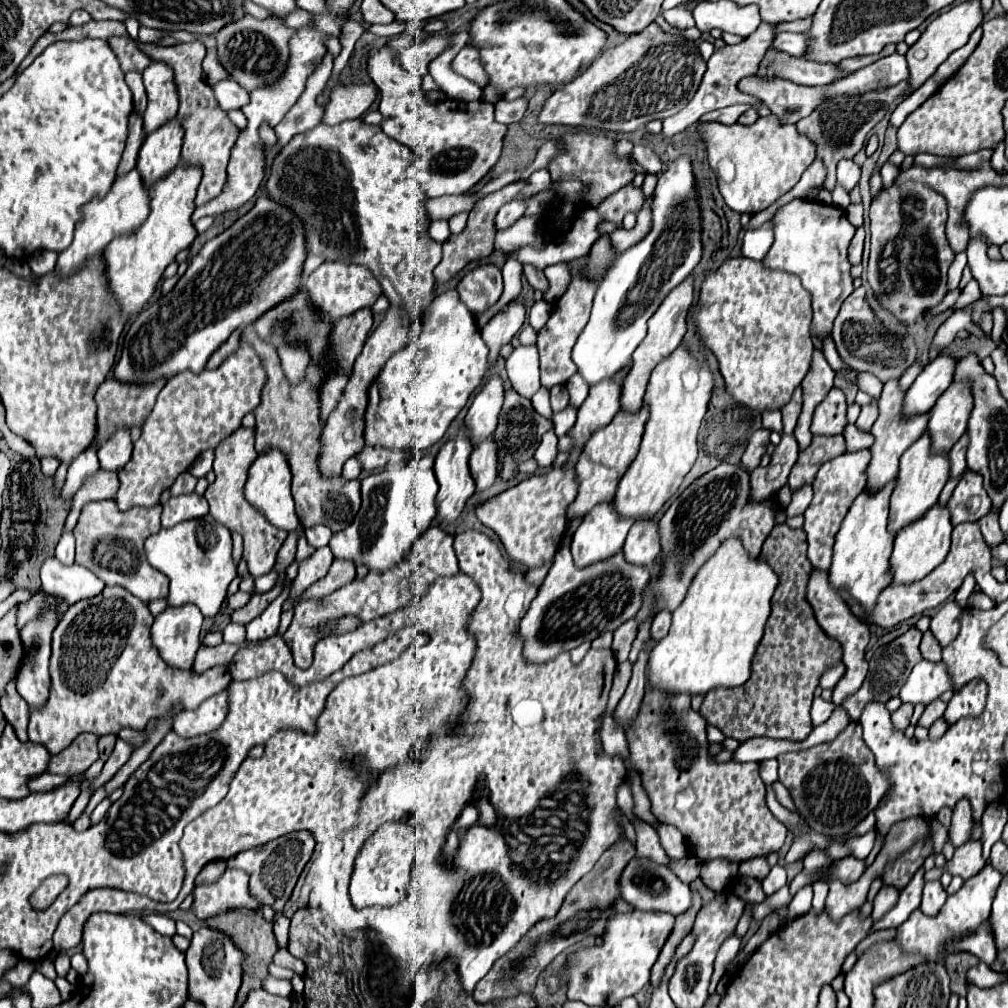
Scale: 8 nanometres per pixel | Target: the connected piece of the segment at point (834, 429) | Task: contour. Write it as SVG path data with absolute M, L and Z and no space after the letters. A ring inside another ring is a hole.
M832 388L826 396L826 400L816 408L814 420L812 420L812 434L814 436L836 436L844 434L844 428L848 424L846 420L846 398L842 390Z

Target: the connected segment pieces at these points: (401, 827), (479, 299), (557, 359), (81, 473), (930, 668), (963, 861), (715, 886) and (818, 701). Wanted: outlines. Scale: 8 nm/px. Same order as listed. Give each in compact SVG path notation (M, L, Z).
M384 824L376 834L368 838L362 852L356 858L352 882L350 882L350 898L356 908L366 906L392 906L406 898L406 884L410 880L410 866L416 850L416 836L410 824Z
M484 264L468 272L458 284L460 300L472 314L482 314L492 308L503 292L502 272L492 264Z
M574 274L572 282L568 286L568 290L564 292L564 296L556 302L550 320L546 322L546 326L538 332L538 352L540 352L540 374L542 374L542 386L544 388L552 388L556 384L566 384L568 378L576 372L576 366L570 358L572 346L576 342L576 338L580 336L580 332L584 330L588 318L590 318L590 310L592 310L592 300L596 294L594 286L596 282L584 278L582 274Z
M86 448L78 458L74 458L72 464L68 466L68 478L66 478L66 484L64 484L64 490L62 490L64 498L68 498L66 502L72 502L74 494L82 486L84 478L90 476L90 474L96 474L98 470L100 470L100 464L98 464L96 450Z
M922 660L920 664L914 666L906 684L902 686L900 700L912 706L916 704L928 706L930 702L940 698L940 694L946 690L950 690L950 678L946 676L942 662L932 664L928 660Z
M970 840L954 852L954 858L946 864L946 870L952 876L960 876L962 880L968 880L976 876L984 866L986 862L982 858L982 844Z
M714 859L703 864L699 877L715 893L727 887L738 875L739 864L724 859Z
M814 698L814 704L812 704L812 720L814 720L814 726L818 726L818 724L824 724L828 718L830 718L830 714L834 712L834 704L832 702L828 702L828 700L824 700L824 698Z

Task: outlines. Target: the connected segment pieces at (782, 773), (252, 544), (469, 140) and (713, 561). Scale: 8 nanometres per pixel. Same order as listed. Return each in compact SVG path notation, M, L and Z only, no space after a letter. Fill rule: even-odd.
M850 722L832 742L818 744L806 752L788 752L778 756L780 782L792 792L802 820L830 838L840 838L854 830L882 800L886 778L878 772L870 748L862 740L862 726Z
M240 427L232 436L222 440L216 448L216 460L214 460L214 472L216 482L208 486L204 498L210 504L210 516L224 524L228 530L238 532L244 538L244 558L248 562L249 573L257 578L260 574L270 572L276 562L276 554L286 540L286 532L280 528L274 528L246 498L244 498L244 482L248 466L256 460L256 449L254 441L255 432L250 428Z
M382 46L374 56L368 58L366 72L370 80L380 88L380 114L384 120L378 124L380 130L396 138L418 154L422 162L422 180L430 180L424 186L426 198L464 194L478 184L498 162L502 152L502 140L508 126L494 120L494 106L482 100L438 100L442 104L430 104L422 90L422 78L410 76L396 58L396 48Z
M738 536L720 544L694 576L684 602L672 612L672 626L648 662L650 684L676 694L706 694L712 688L742 686L764 636L778 574L762 558L750 558Z

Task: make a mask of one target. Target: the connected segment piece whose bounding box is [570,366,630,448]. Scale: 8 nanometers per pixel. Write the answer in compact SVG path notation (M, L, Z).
M630 366L618 372L614 380L602 380L602 384L590 386L590 394L578 410L578 420L570 430L570 436L576 440L576 448L582 448L584 442L592 436L594 430L612 422L612 416L620 410L620 392L622 380L628 374Z

